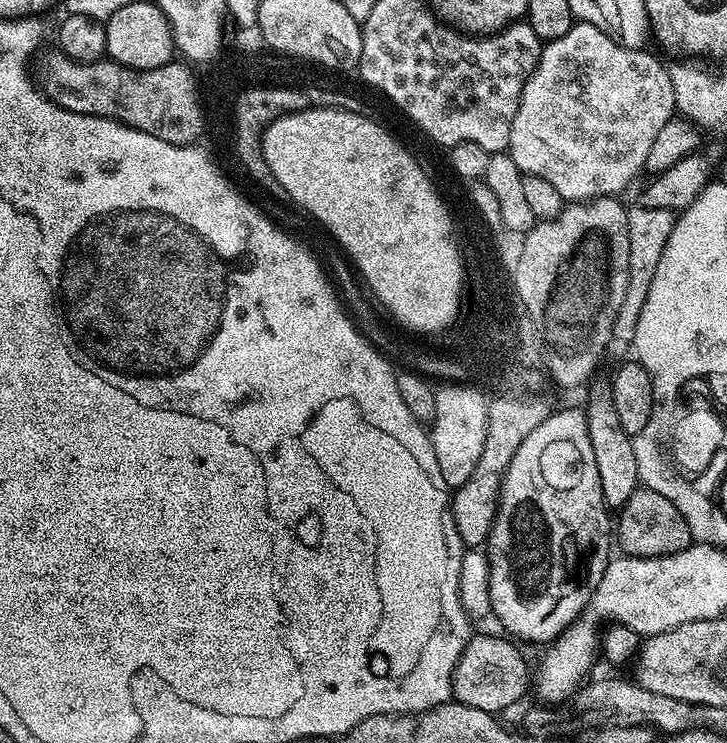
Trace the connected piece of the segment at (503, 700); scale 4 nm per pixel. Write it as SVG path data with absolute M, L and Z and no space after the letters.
M473 635L466 650L458 658L458 666L452 675L452 695L455 703L474 706L474 710L486 710L493 714L501 714L512 708L530 688L530 668L524 656L515 648L507 635L480 636Z

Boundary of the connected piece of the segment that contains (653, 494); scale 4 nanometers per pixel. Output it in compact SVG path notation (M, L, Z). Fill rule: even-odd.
M638 486L619 509L614 532L619 551L632 557L669 556L681 552L693 543L690 528L678 508L658 491L643 486Z

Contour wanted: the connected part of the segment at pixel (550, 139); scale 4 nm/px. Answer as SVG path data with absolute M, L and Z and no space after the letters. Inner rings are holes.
M579 22L573 23L572 28L566 30L566 34L562 34L562 38L547 41L540 49L540 61L534 74L530 74L530 78L522 90L518 114L514 114L514 126L510 130L510 142L506 149L508 155L514 158L514 162L521 172L525 175L546 178L546 182L552 183L557 188L558 194L562 194L565 201L568 202L579 202L598 196L615 197L620 194L616 192L622 191L639 172L643 173L654 138L660 133L662 126L665 126L666 122L677 115L674 86L670 82L670 71L666 64L664 68L663 62L658 57L651 56L646 51L639 48L628 49L626 46L620 45L614 38L608 37L596 26Z

